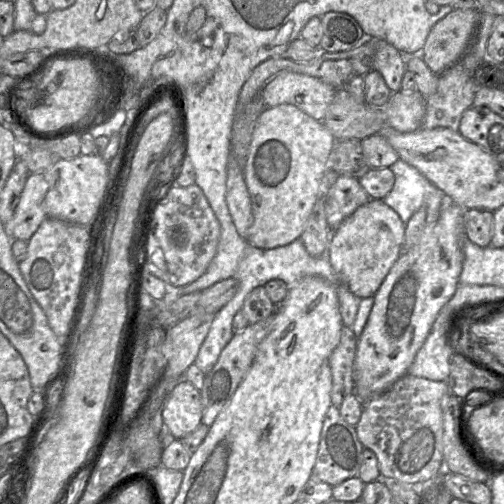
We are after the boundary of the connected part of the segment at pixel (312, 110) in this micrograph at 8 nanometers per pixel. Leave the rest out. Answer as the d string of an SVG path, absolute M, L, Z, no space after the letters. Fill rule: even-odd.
M295 72L278 73L261 90L265 107L291 104L323 121L336 89L322 80Z

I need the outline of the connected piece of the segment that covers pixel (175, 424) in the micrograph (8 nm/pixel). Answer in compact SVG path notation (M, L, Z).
M184 377L168 395L162 419L176 440L185 438L202 423L201 393Z

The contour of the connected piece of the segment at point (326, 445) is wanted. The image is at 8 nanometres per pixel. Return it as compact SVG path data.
M331 405L327 410L321 430L316 462L311 480L319 480L330 486L337 486L343 481L358 475L362 463L363 446L357 438L355 427L346 423L339 409Z

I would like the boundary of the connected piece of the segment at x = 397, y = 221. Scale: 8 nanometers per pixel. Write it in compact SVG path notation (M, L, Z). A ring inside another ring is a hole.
M371 199L347 217L331 234L331 266L349 290L364 299L374 296L403 250L405 223L383 200Z

